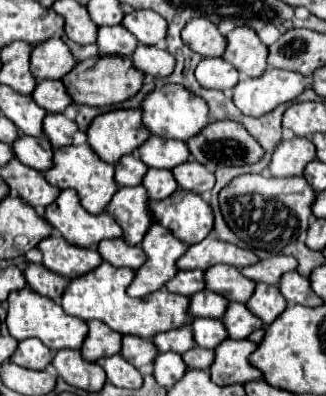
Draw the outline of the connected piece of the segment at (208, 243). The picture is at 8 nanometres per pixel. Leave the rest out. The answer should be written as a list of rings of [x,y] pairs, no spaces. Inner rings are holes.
[[[207,237],[197,245],[191,245],[187,253],[177,261],[179,269],[201,269],[213,267],[217,263],[227,263],[237,269],[243,269],[247,265],[259,263],[259,257],[243,247],[237,247],[233,243],[219,241],[215,237]]]

